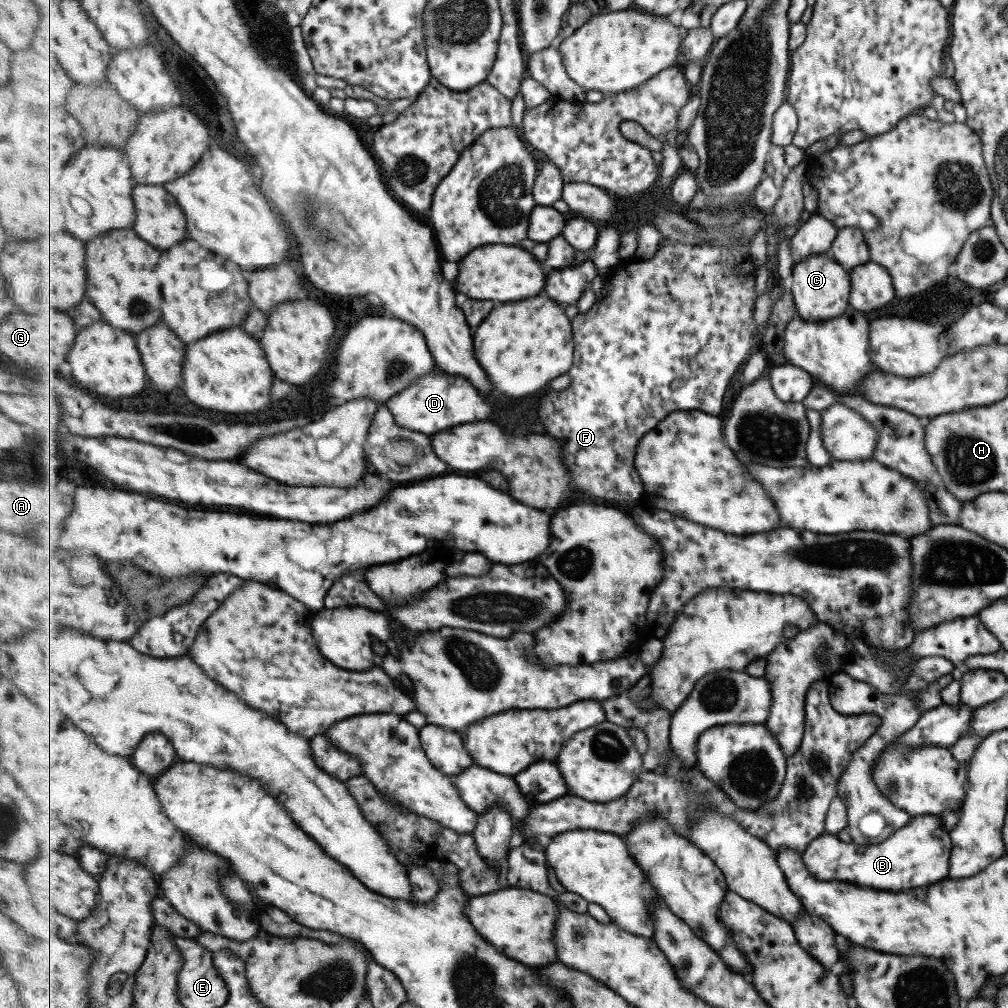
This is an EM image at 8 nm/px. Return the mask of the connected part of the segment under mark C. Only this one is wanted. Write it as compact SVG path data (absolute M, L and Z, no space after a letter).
M827 253L809 254L807 260L794 264L792 268L791 277L794 279L792 283L791 293L794 295L795 304L798 308L798 314L807 321L827 320L841 316L847 306L847 294L849 294L849 276L840 265L833 258L828 256Z

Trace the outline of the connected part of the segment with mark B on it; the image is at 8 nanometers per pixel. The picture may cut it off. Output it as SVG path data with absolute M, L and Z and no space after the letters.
M917 815L910 816L905 825L879 844L845 844L829 832L819 835L811 840L803 858L809 872L819 880L843 881L859 887L897 892L935 884L937 880L947 877L950 850L950 836L941 827L938 815Z

